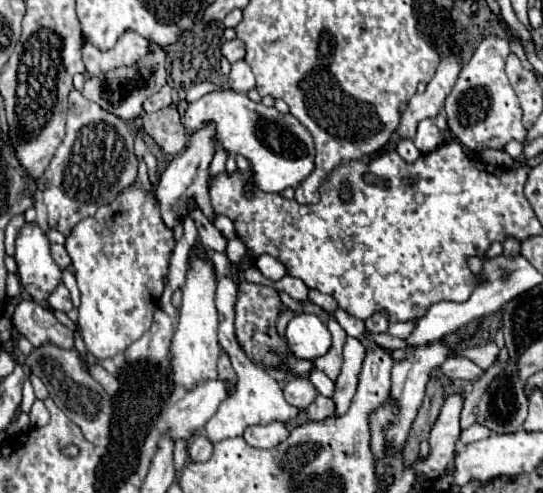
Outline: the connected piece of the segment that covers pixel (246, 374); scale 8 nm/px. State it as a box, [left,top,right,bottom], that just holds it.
[205,279,299,443]

